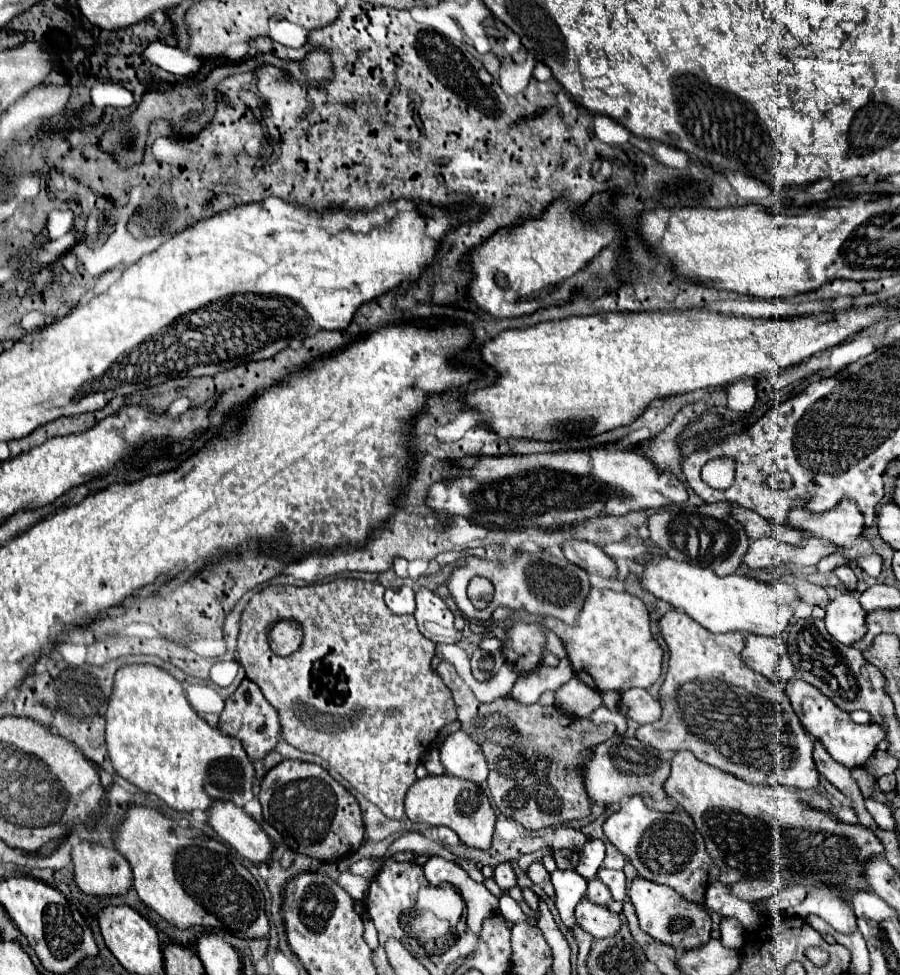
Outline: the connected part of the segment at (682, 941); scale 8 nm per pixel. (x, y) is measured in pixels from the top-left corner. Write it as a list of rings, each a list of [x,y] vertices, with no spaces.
[[[636,877],[628,889],[628,895],[636,909],[640,929],[644,933],[648,933],[650,937],[654,937],[662,943],[668,943],[668,945],[676,947],[678,951],[688,951],[688,949],[702,947],[708,943],[710,923],[712,923],[710,915],[704,909],[700,909],[700,905],[692,905],[692,903],[684,901],[678,893],[674,893],[674,889],[652,883],[642,877]]]

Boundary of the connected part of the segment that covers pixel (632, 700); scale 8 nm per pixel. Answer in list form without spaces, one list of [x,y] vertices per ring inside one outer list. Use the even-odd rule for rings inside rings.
[[[628,689],[622,693],[620,711],[636,723],[652,723],[660,719],[660,703],[644,689]]]

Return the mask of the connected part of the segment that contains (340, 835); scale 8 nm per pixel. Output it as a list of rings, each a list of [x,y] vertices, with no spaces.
[[[296,759],[278,763],[264,775],[258,799],[262,803],[264,821],[268,825],[272,825],[278,833],[282,833],[288,849],[292,849],[296,853],[302,853],[302,855],[318,859],[318,861],[332,861],[332,859],[342,857],[348,851],[356,851],[362,843],[364,823],[362,823],[358,801],[354,799],[354,795],[350,791],[346,791],[338,781],[334,781],[328,775],[328,771],[322,769],[320,765],[296,761]]]

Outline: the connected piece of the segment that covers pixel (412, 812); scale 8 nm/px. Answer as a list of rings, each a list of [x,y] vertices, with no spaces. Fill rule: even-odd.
[[[426,775],[424,779],[418,779],[410,787],[410,793],[406,795],[406,817],[414,823],[450,827],[456,831],[460,841],[472,849],[488,851],[492,845],[496,813],[492,811],[486,793],[472,781],[460,781],[450,775],[440,775],[440,777]]]

